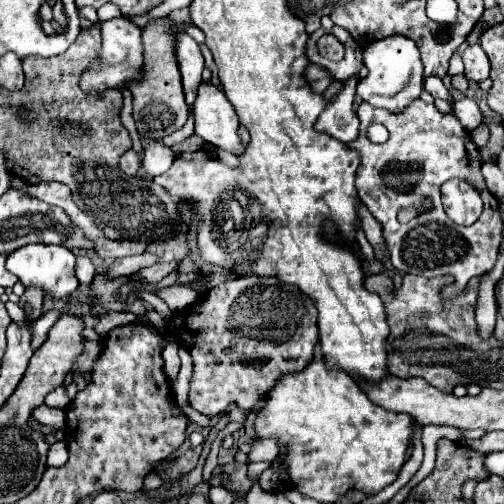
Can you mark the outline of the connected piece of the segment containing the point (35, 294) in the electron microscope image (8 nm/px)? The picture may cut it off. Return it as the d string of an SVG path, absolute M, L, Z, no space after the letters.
M32 288L32 290L26 290L22 294L20 308L24 308L26 304L30 304L34 308L34 314L32 314L32 320L34 320L34 318L40 318L42 316L42 302L44 302L44 294L38 288Z

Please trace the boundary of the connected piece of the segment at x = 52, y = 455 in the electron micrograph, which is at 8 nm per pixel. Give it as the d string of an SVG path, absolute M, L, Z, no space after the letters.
M54 442L48 450L48 466L64 466L68 460L66 442Z

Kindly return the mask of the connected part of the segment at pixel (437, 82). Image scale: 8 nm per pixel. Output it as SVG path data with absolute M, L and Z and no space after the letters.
M426 76L426 78L424 78L424 90L430 92L434 98L450 100L450 92L448 92L448 88L444 86L442 78L438 78L438 76Z

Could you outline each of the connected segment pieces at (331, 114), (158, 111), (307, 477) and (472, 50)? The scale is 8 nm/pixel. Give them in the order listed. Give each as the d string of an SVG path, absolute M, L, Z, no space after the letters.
M358 78L346 80L346 86L334 96L330 106L320 114L316 128L320 132L326 132L338 140L344 140L346 144L356 140L360 134L360 120L352 108L354 92L356 92Z
M166 18L154 20L148 24L148 28L142 30L142 44L144 44L144 66L140 70L140 80L136 84L128 84L128 90L132 94L132 106L134 106L134 122L140 136L148 136L154 140L160 140L176 130L180 130L188 120L188 104L184 100L182 84L180 84L180 72L176 68L174 58L174 36L172 28Z
M314 360L300 372L280 376L280 382L276 382L272 392L264 396L264 406L256 412L256 438L252 442L240 444L240 450L250 452L254 442L276 438L282 456L280 462L288 470L288 480L292 484L290 488L318 502L334 502L350 488L374 496L384 486L394 482L398 470L406 462L404 454L408 448L408 438L412 436L412 416L396 414L372 404L372 400L364 396L364 390L352 376L340 370L328 370L322 360Z
M474 44L470 48L464 50L462 54L462 60L464 60L464 76L472 82L482 82L488 78L488 72L490 72L490 62L488 62L488 56L486 52L480 48L480 44Z

